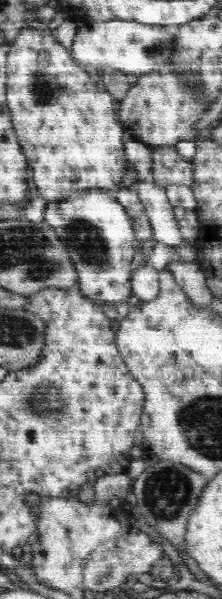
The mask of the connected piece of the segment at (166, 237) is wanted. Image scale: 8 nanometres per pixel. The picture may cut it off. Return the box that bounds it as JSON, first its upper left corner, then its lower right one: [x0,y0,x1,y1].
[130,182,196,263]

